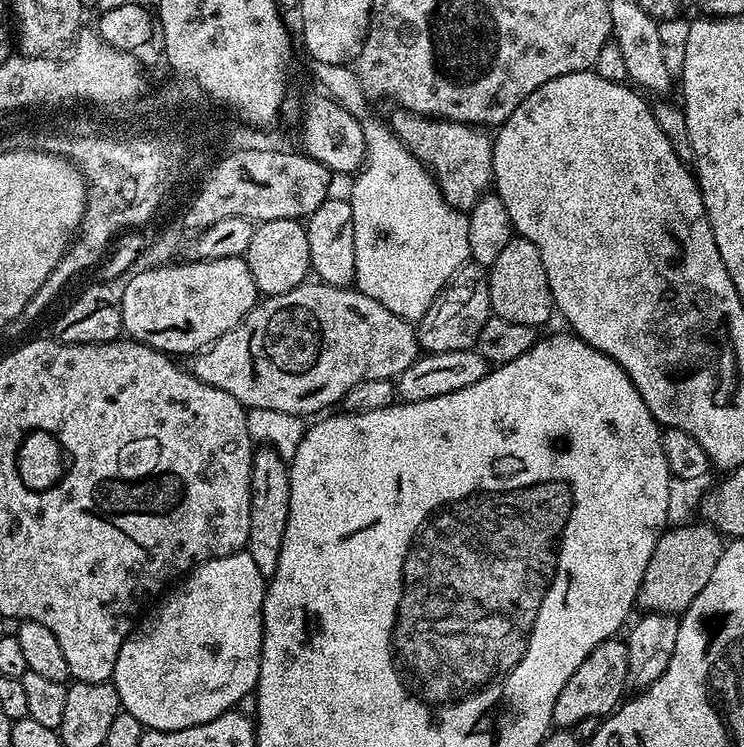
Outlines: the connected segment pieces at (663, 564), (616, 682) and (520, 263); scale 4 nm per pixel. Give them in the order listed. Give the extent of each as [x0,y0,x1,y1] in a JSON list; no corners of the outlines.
[[638,523,725,614],[552,638,627,730],[488,238,554,329]]

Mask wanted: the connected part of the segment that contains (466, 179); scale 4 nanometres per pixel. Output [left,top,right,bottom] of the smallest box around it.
[390,110,492,213]

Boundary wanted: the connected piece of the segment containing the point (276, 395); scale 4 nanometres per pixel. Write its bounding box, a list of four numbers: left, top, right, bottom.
[190,282,421,418]

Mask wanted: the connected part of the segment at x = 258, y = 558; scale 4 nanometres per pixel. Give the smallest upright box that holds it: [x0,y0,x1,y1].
[246,446,290,578]

